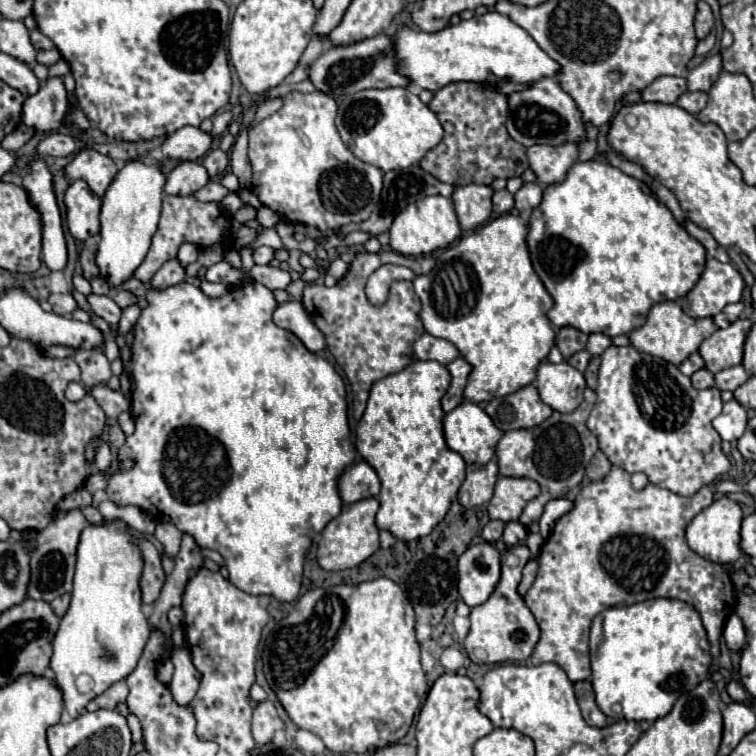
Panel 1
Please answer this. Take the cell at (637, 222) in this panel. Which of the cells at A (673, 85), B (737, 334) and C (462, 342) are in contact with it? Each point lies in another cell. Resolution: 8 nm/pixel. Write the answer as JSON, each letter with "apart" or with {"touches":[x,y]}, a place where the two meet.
{"A":"apart","B":"apart","C":{"touches":[539,277]}}

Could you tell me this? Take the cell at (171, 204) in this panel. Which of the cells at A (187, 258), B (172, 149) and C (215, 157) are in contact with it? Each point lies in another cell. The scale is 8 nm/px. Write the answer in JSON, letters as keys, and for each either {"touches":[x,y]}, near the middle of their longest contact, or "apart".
{"A":{"touches":[187,242]},"B":"apart","C":"apart"}

